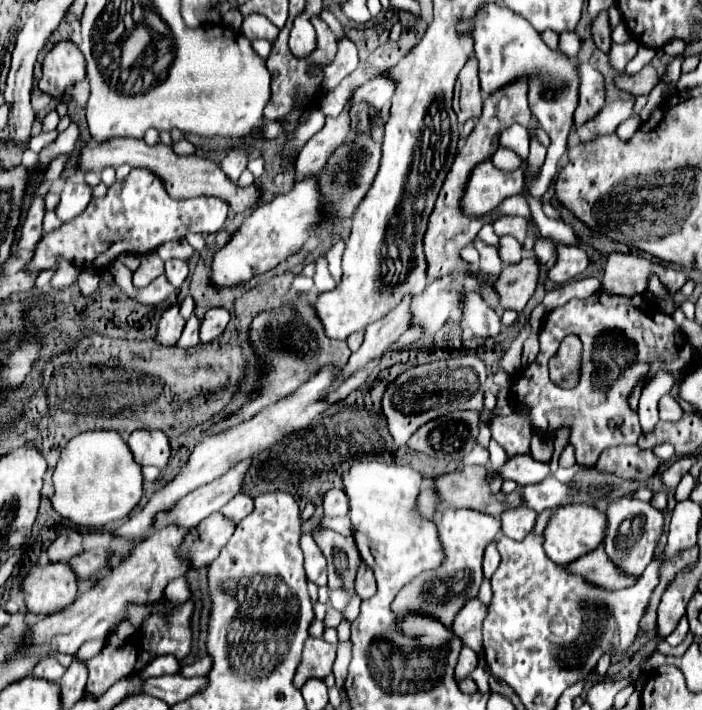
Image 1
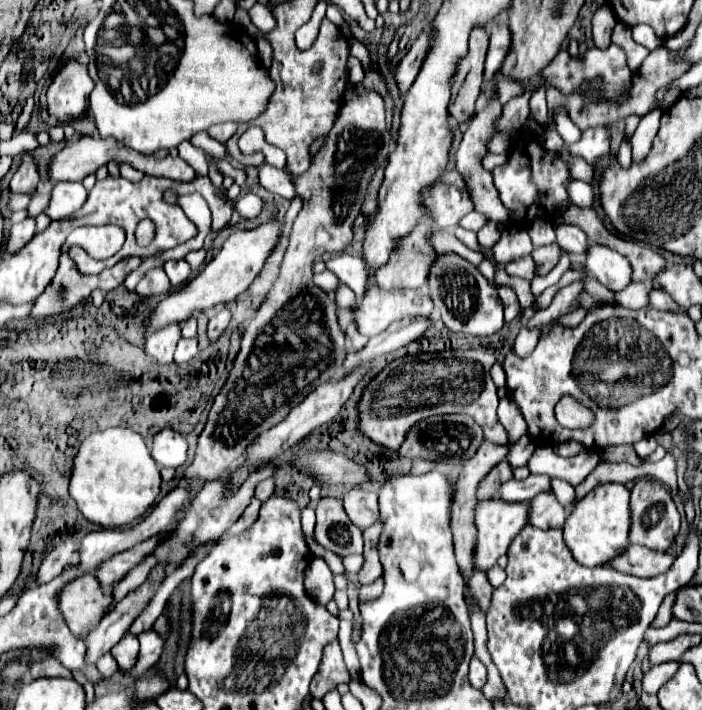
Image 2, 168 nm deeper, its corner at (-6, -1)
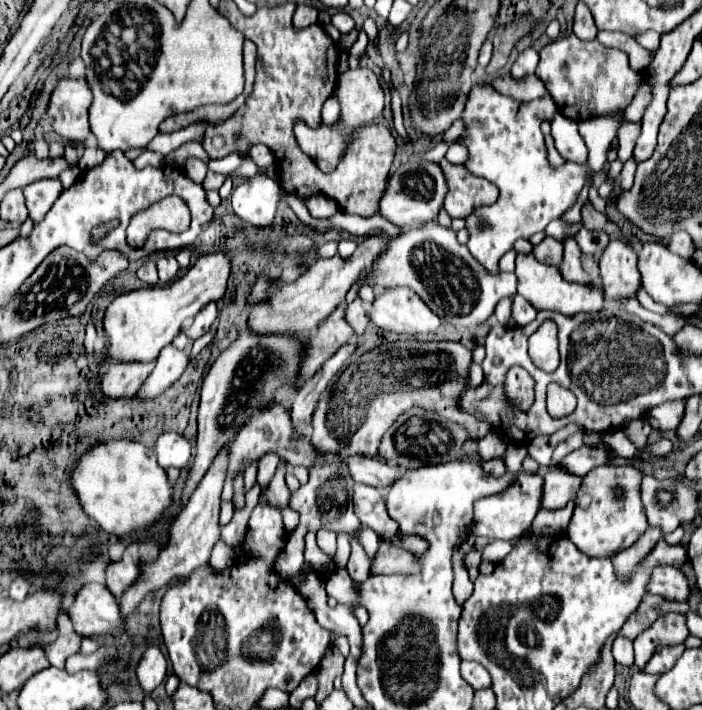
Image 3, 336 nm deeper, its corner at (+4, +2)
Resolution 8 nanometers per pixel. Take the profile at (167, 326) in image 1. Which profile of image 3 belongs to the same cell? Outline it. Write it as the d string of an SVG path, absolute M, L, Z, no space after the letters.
M113 363L99 381L99 389L109 399L123 399L137 393L151 373L153 363Z

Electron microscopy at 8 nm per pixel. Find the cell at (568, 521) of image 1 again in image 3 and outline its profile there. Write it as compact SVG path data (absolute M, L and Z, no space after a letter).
M603 465L583 477L583 485L575 497L575 513L567 529L567 537L591 557L613 557L631 547L647 529L645 507L641 507L643 473L635 465Z

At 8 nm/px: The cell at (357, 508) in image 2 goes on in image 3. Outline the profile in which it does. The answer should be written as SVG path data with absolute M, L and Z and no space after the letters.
M357 483L355 493L353 493L353 505L355 505L355 513L357 513L359 521L363 525L369 525L375 533L385 535L387 539L391 539L397 533L397 529L399 529L397 521L393 521L389 517L385 499L379 489Z

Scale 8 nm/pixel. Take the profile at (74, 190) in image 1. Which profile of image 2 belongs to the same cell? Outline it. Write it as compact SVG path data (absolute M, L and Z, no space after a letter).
M57 182L45 214L53 220L71 218L71 214L75 214L83 202L87 202L87 190L81 182Z

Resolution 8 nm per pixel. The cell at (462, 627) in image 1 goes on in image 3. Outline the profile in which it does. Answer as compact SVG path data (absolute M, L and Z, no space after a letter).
M473 549L473 553L469 553L465 559L463 559L463 563L465 563L465 569L467 569L467 573L469 573L469 577L471 579L475 579L477 575L479 575L479 563L481 563L481 553L477 551L477 549Z

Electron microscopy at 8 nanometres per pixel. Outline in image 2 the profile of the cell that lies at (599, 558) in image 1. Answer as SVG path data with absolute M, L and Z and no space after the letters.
M627 546L623 554L609 562L613 570L621 570L623 574L637 578L655 578L667 572L673 564L673 556L667 552L651 552L643 546Z

